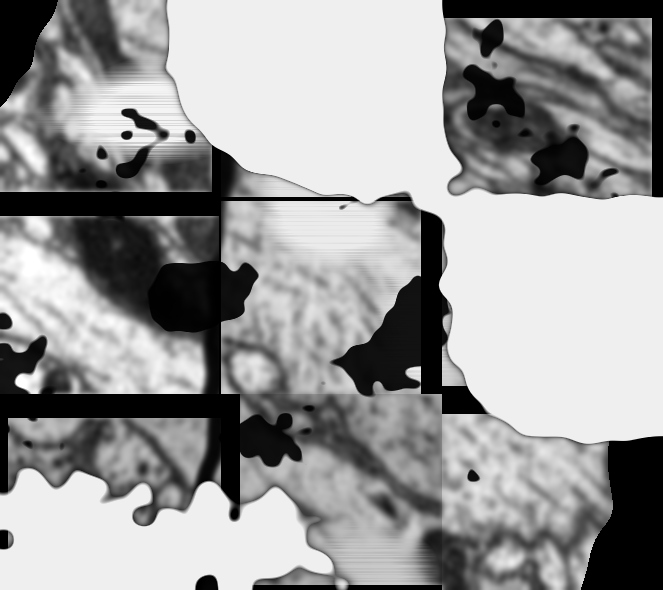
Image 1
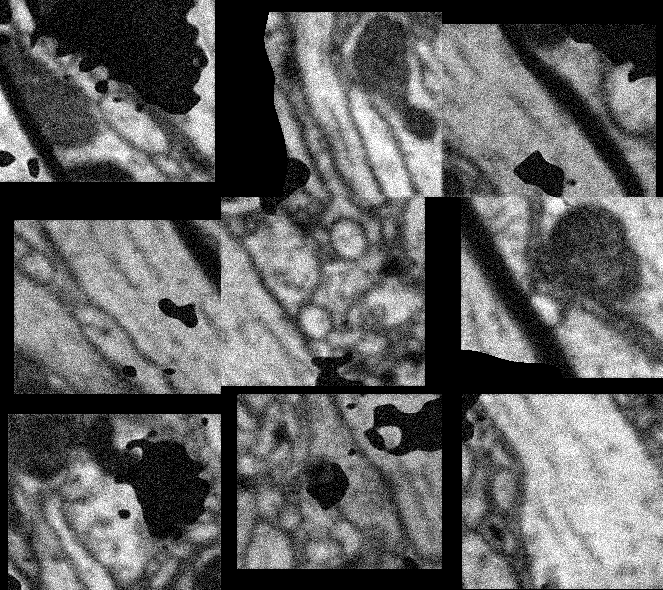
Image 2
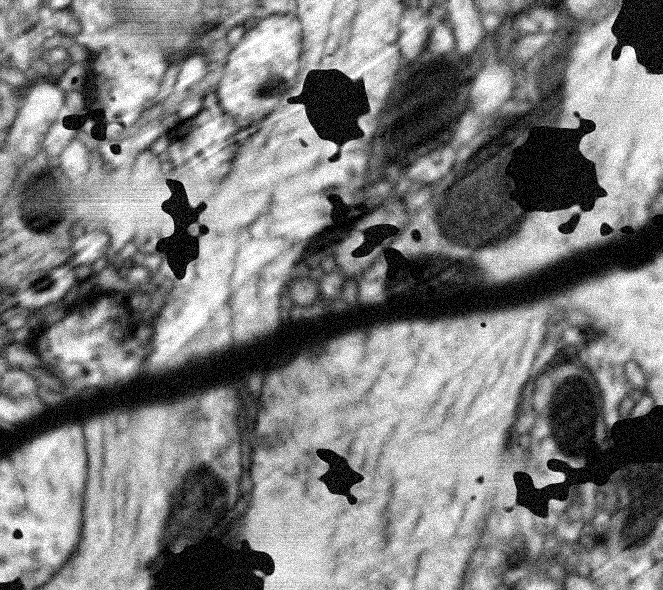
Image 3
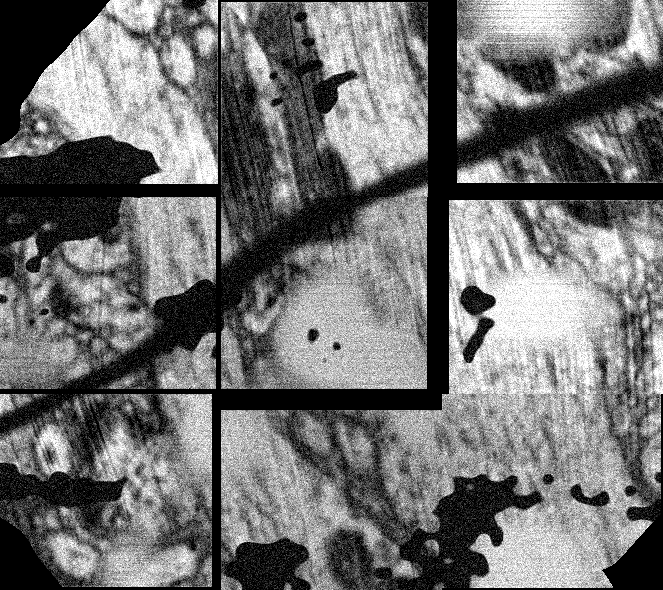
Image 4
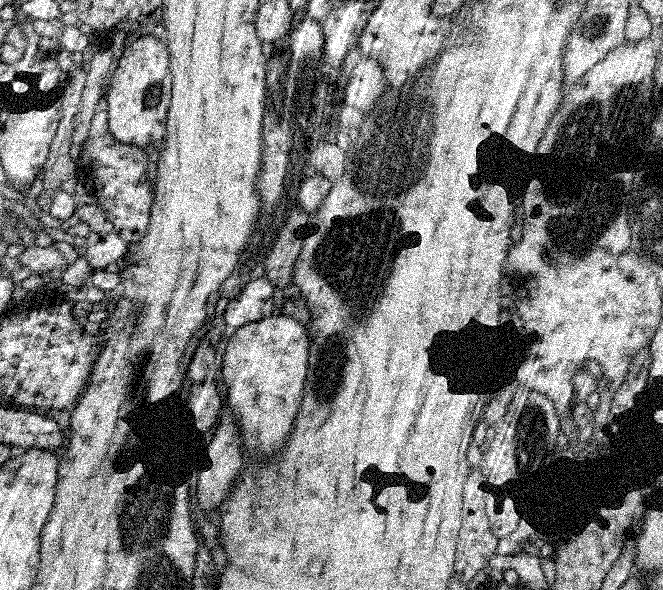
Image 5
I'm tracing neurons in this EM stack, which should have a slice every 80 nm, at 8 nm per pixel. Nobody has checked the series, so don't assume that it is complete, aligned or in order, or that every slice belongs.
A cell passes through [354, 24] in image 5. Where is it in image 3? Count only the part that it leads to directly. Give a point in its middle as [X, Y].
[469, 29]

